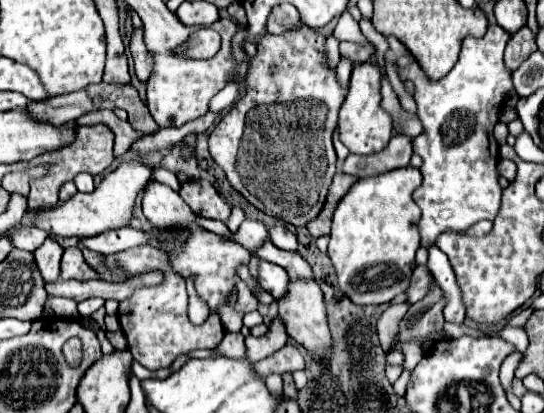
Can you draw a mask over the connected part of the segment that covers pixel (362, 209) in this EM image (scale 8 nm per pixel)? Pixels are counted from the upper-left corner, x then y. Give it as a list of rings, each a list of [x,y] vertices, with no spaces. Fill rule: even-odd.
[[[412,165],[382,175],[358,179],[340,199],[332,215],[328,255],[334,263],[340,289],[356,305],[382,305],[404,293],[414,271],[414,253],[420,247],[420,209],[412,199],[422,175]]]

